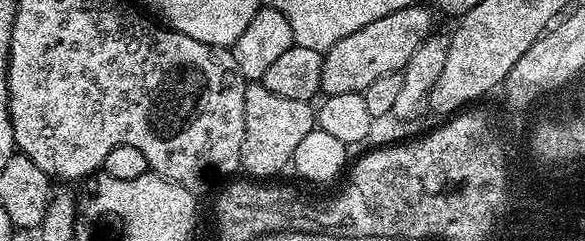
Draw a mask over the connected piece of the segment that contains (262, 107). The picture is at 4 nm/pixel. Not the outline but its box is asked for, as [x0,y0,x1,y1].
[241,82,315,178]

